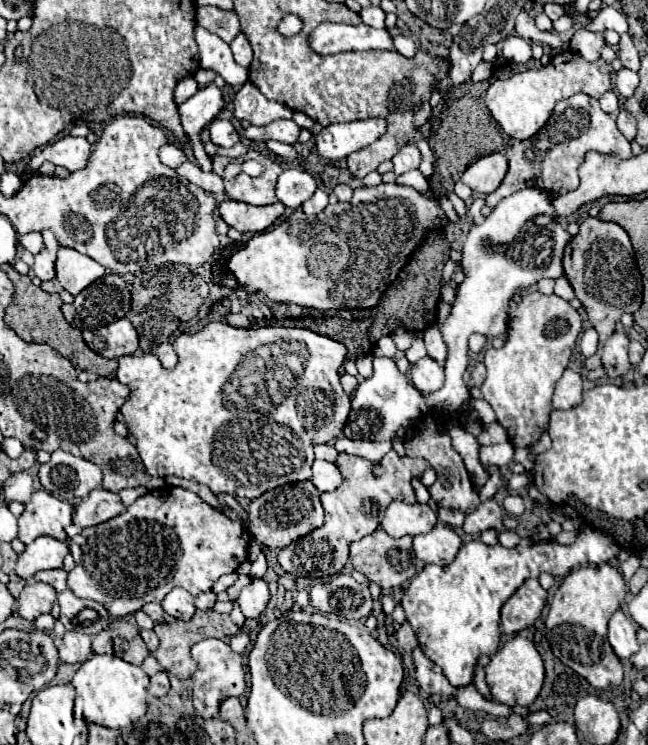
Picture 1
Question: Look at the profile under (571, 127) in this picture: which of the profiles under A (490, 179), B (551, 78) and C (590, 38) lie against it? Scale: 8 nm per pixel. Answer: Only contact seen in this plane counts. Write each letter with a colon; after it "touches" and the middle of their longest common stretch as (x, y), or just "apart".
A: touches (502, 181)
B: touches (565, 99)
C: apart

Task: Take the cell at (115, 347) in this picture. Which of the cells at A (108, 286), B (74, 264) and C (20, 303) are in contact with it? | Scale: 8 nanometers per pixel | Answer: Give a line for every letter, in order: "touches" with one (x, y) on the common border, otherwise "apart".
A: touches (105, 325)
B: apart
C: touches (95, 351)

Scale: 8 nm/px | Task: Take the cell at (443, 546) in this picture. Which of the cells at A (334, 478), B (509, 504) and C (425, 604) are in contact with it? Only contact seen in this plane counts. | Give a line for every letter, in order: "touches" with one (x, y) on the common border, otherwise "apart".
A: apart
B: apart
C: touches (444, 565)

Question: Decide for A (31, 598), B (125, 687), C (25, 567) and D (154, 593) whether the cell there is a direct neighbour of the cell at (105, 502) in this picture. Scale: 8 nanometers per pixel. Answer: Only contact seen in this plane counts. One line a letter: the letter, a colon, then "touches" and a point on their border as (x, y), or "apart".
A: apart
B: apart
C: apart
D: touches (106, 520)

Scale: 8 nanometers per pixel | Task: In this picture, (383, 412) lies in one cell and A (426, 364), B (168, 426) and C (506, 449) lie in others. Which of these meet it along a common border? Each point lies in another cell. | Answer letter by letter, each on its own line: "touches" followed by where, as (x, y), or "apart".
A: touches (414, 386)
B: touches (347, 415)
C: apart

